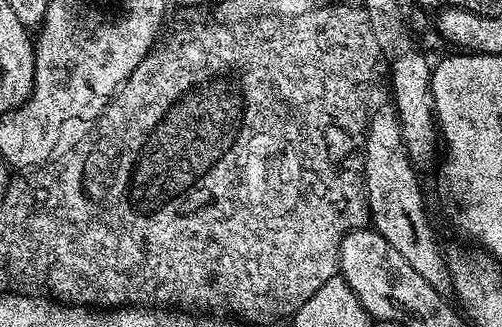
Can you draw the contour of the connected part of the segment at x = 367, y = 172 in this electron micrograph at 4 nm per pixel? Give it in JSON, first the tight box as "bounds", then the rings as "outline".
{"bounds":[363,107,453,294],"outline":[[[396,107],[381,108],[378,112],[376,109],[369,117],[363,149],[365,199],[369,205],[371,227],[374,232],[387,238],[387,242],[391,242],[391,246],[395,246],[403,258],[407,258],[407,266],[411,266],[411,270],[416,270],[423,279],[431,282],[431,286],[435,286],[435,290],[445,294],[452,289],[453,279],[449,277],[446,257],[441,257],[437,236],[429,225],[425,200],[421,197],[421,184],[413,171],[415,165],[405,149]]]}

